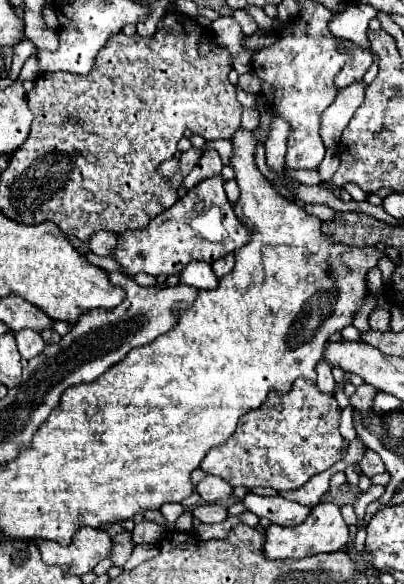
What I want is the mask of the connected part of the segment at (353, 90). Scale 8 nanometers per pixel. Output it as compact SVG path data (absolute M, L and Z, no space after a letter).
M364 82L350 84L350 88L338 92L336 100L324 110L320 118L320 138L326 148L336 148L340 144L344 128L348 126L356 108L364 100L364 88L366 88Z

